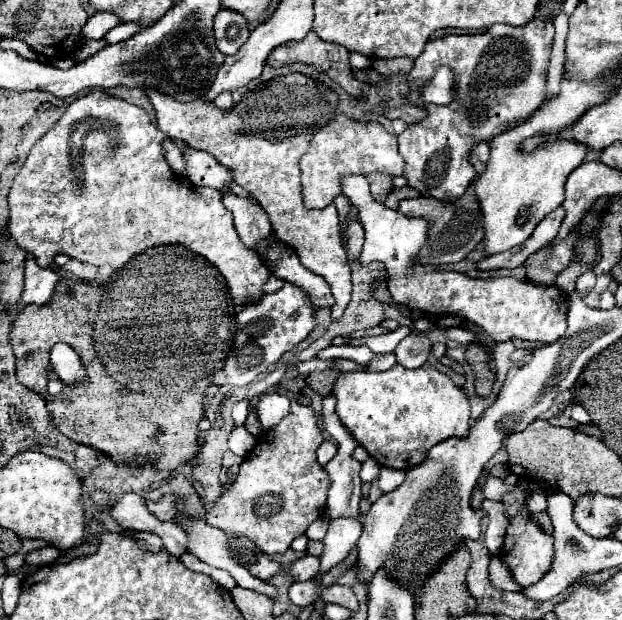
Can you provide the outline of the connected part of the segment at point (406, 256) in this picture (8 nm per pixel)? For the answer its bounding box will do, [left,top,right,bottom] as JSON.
[342,176,568,344]

